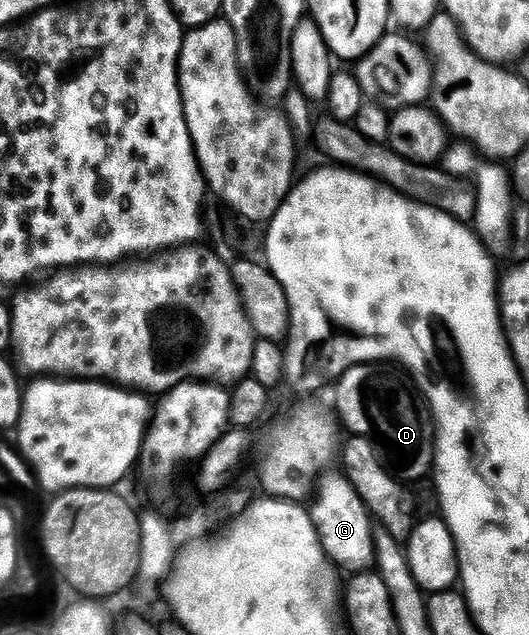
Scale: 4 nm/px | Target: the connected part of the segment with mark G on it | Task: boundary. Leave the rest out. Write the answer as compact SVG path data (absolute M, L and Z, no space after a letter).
M343 474L332 475L325 475L319 481L314 496L316 505L310 508L312 524L320 536L324 554L333 565L341 564L342 567L349 568L349 573L352 574L371 569L376 558L374 520L348 477Z

